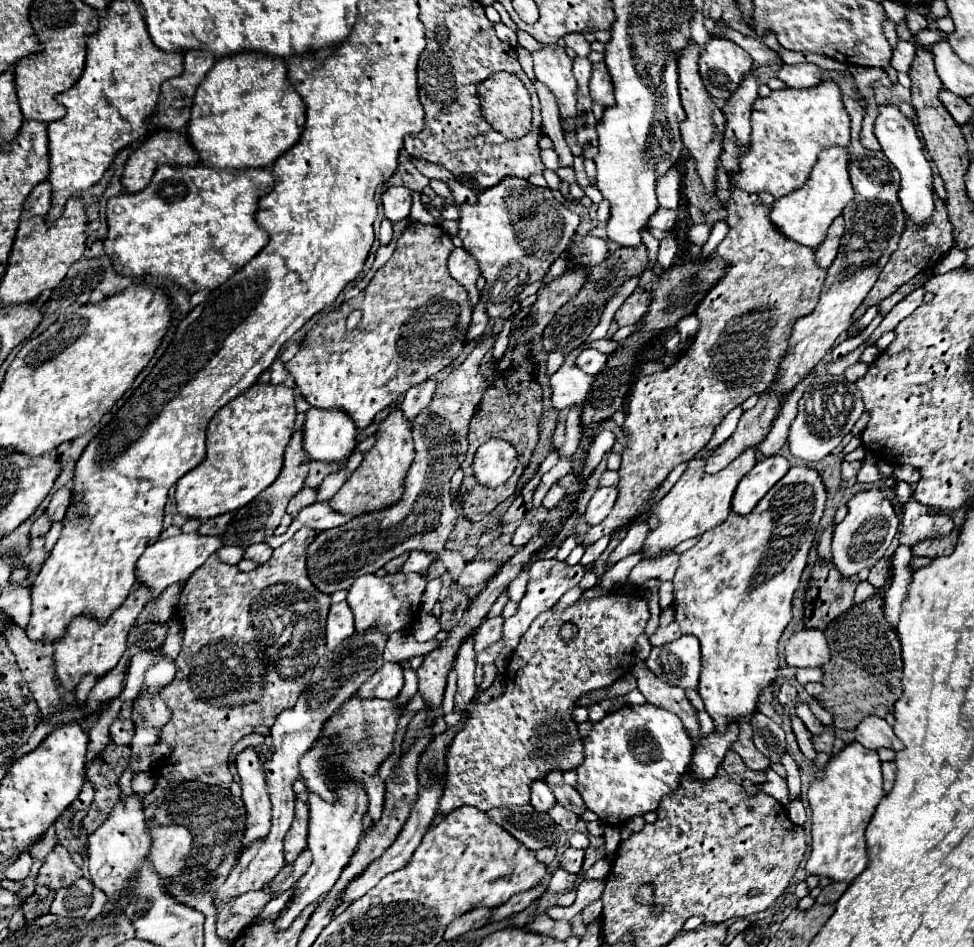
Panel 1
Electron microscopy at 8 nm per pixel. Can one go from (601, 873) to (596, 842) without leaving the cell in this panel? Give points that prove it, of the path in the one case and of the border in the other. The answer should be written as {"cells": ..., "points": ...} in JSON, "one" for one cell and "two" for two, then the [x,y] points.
{"cells":"two","points":[[584,878],[585,873],[587,873],[587,871],[594,865],[594,862],[600,861],[602,858],[607,857]]}

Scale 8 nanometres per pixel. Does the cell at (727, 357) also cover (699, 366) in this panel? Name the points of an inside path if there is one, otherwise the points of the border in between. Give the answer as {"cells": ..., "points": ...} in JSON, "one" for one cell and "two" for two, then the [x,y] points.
{"cells":"one","points":[[700,371]]}

